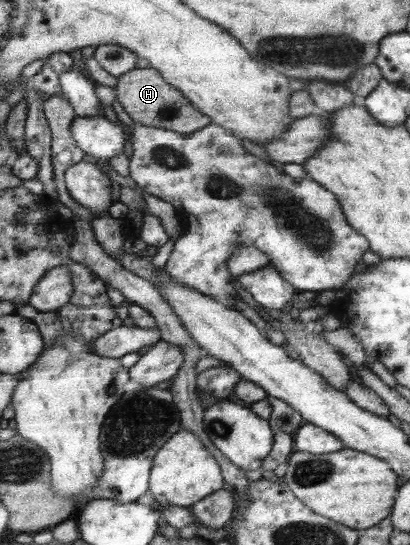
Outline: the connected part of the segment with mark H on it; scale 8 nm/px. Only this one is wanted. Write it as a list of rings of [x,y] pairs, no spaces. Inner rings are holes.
[[[135,68],[118,77],[116,99],[135,122],[155,126],[161,129],[175,130],[177,133],[188,134],[211,124],[212,118],[189,103],[175,86],[167,82],[158,70],[153,68]]]

